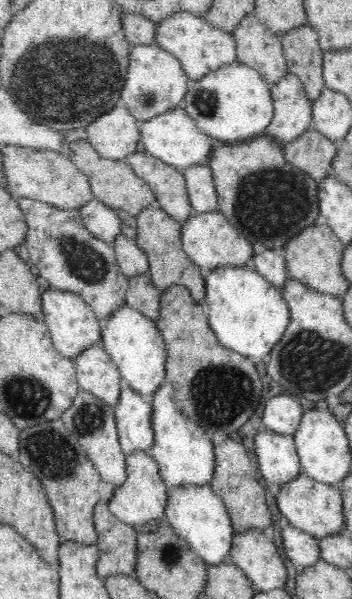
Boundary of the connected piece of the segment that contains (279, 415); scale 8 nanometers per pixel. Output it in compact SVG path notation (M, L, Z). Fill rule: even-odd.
M278 395L266 403L261 418L262 426L274 433L292 436L304 411L296 399Z

